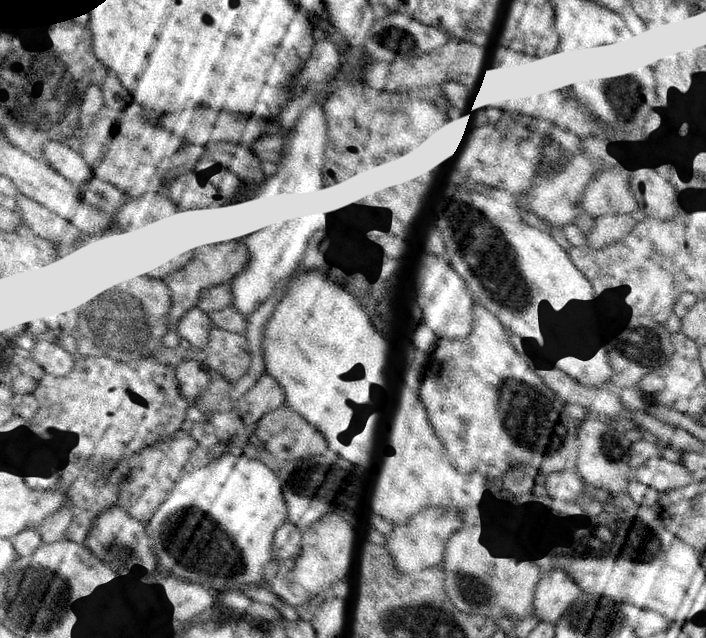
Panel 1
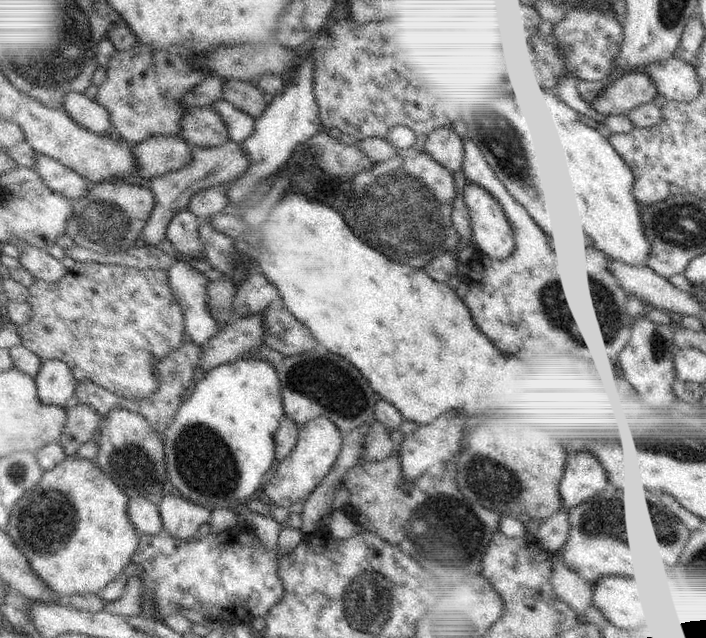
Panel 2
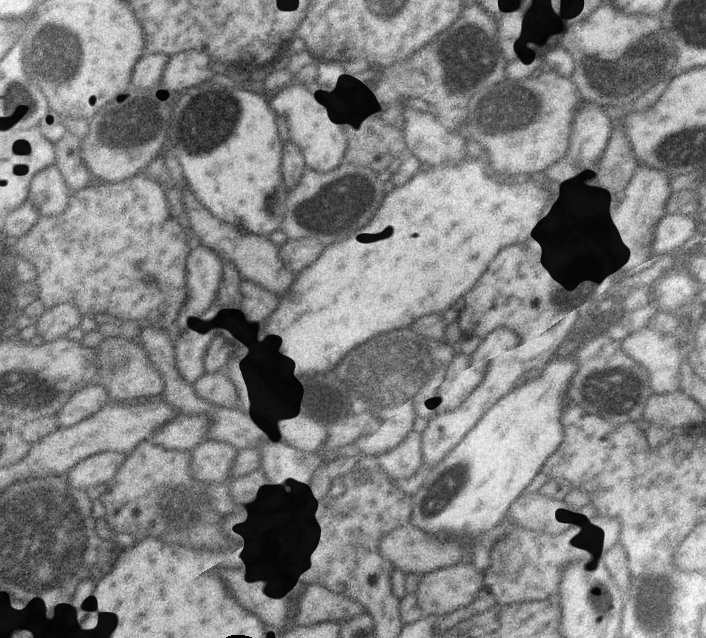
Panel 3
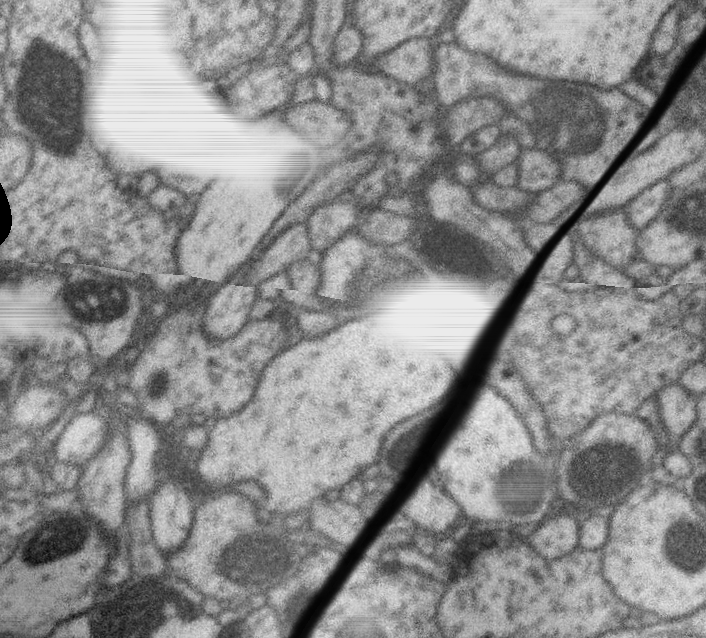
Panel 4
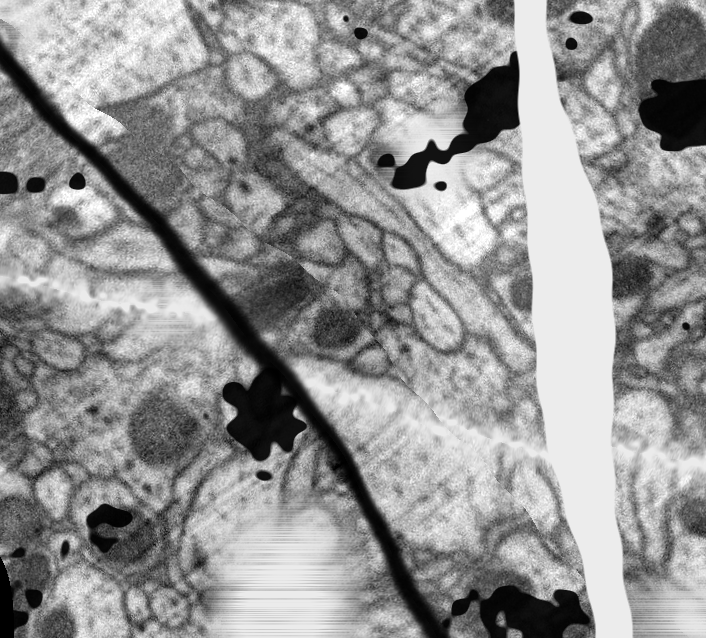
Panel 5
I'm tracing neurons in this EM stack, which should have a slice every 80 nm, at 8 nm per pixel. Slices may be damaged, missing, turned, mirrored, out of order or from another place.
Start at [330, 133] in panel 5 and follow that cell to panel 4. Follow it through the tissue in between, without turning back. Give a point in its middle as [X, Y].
[323, 125]

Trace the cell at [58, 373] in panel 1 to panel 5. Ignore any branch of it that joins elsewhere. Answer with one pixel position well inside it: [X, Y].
[59, 350]

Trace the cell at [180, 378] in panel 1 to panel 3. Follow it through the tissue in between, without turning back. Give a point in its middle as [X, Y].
[203, 275]

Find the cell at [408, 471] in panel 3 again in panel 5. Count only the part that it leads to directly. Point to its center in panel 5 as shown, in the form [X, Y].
[362, 240]

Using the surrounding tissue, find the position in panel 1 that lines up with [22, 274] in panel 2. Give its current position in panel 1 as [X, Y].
[36, 366]

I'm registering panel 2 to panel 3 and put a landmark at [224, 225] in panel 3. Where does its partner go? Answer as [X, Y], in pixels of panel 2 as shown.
[226, 360]

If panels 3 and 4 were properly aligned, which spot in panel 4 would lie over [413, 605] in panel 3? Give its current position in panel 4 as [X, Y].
[296, 71]

